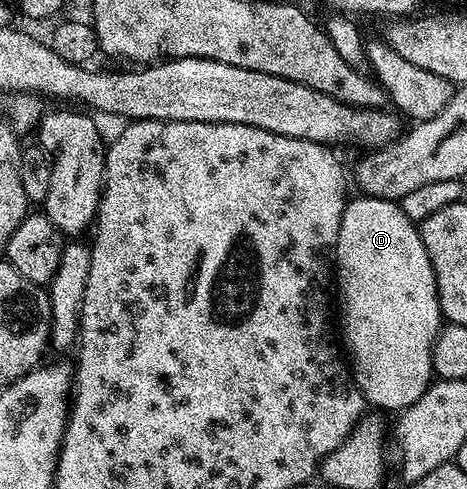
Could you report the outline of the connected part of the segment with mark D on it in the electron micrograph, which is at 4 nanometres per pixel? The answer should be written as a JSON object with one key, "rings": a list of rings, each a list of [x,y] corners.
{"rings":[[[365,194],[355,197],[346,205],[338,241],[332,249],[332,264],[336,269],[336,308],[342,311],[340,340],[352,369],[354,383],[362,391],[367,405],[374,407],[375,404],[383,408],[378,409],[383,413],[398,414],[429,390],[434,376],[432,350],[444,323],[436,274],[432,270],[428,250],[424,250],[419,225],[404,214],[401,203]]]}

